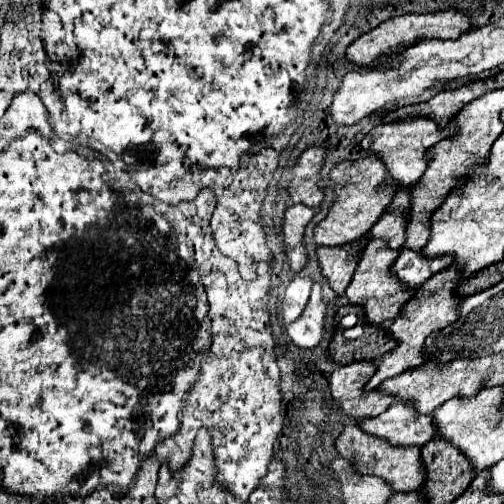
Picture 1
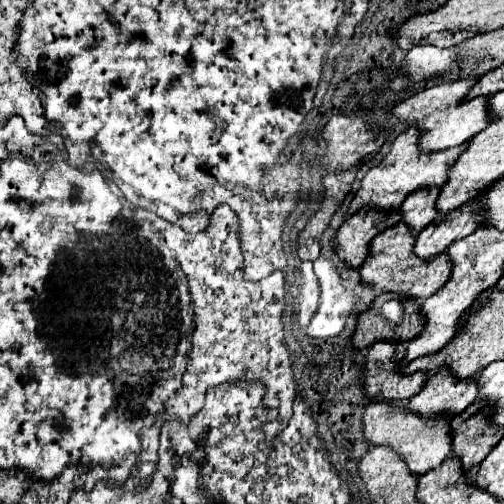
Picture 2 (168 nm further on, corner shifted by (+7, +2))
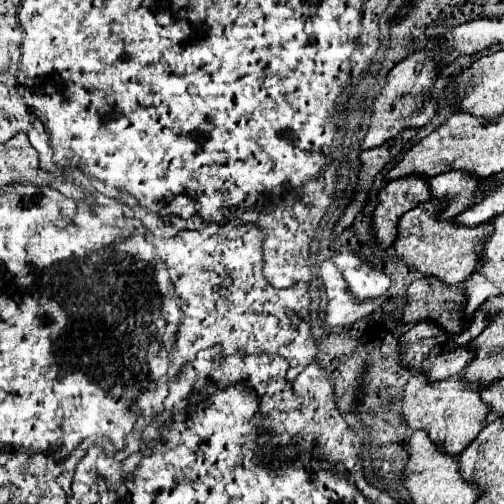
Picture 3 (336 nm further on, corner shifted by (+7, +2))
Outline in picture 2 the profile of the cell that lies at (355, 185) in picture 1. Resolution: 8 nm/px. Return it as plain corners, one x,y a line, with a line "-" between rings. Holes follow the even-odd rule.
407,129
405,133
399,133
393,139
385,159
379,165
375,165
373,169
369,169
367,175
363,177
359,191
353,195
351,205
345,213
345,219
353,217
355,213
359,213
365,207
381,209
385,213
397,211
401,207
401,201
405,201
405,197
411,191
421,189
425,185
443,185
447,165
449,165
449,161
457,159
461,149
465,149
465,143
459,145
459,147
453,147
453,149
445,149
445,151
437,151
437,153
425,153
425,151
417,149
417,131
415,129

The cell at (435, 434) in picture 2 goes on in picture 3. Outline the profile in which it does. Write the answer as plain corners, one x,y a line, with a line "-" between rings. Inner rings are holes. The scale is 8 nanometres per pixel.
419,373
411,377
403,391
403,405
401,413
407,419
411,431
415,429
429,429
433,433
433,439
439,445
445,445
449,453
461,453
465,447
469,447
471,441
477,439
481,429
487,425
487,417
491,409
481,401
481,385
467,383
463,375
449,377
443,381
429,381
427,373

